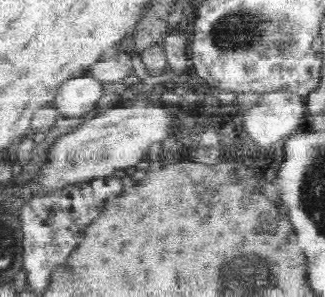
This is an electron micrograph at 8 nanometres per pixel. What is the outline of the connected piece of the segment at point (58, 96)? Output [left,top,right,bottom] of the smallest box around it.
[51,74,105,117]

